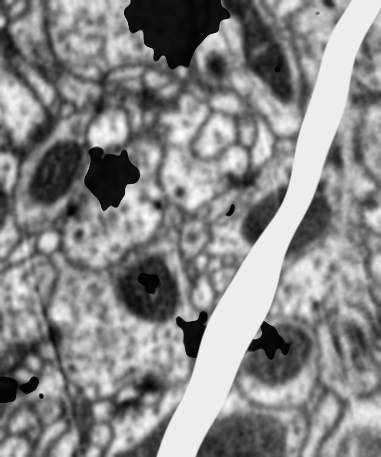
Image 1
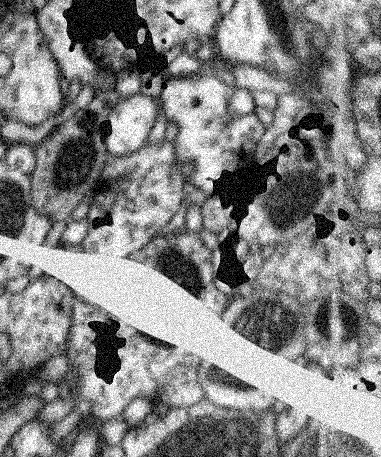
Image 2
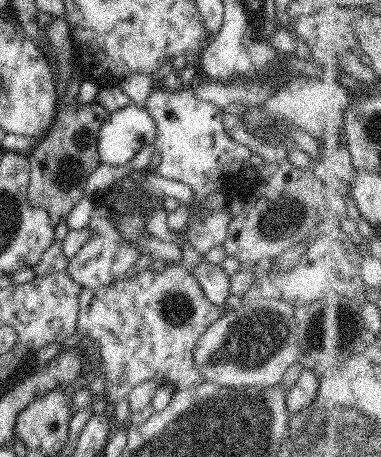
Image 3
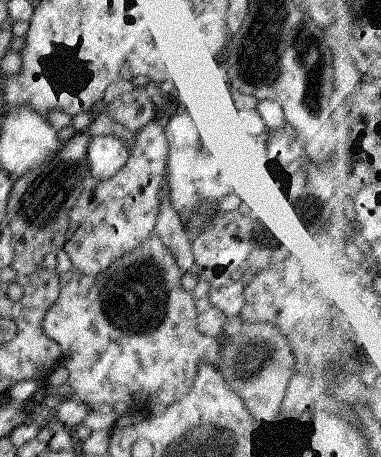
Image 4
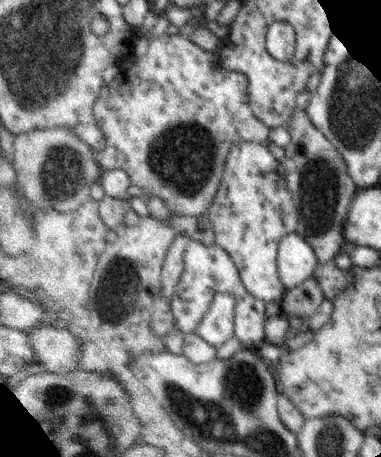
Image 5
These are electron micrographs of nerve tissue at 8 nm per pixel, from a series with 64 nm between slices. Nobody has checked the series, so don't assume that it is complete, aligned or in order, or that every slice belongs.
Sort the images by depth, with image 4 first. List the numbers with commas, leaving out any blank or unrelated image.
4, 5, 1, 2, 3

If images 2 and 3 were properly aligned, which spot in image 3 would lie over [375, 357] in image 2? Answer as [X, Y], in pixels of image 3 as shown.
[369, 370]

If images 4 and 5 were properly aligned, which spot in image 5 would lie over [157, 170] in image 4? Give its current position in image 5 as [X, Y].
[245, 270]

